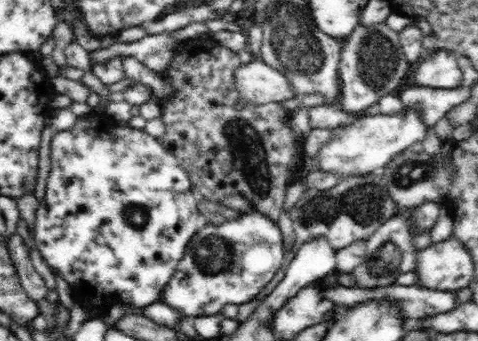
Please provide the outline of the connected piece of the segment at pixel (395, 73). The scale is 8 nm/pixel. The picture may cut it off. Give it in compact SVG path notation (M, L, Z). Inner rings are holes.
M385 21L371 27L357 25L340 50L338 64L341 86L338 100L340 110L349 115L357 114L365 111L374 102L378 102L382 96L397 92L397 88L383 88L383 86L401 86L403 76L407 76L405 68L407 61L399 32L389 28Z

